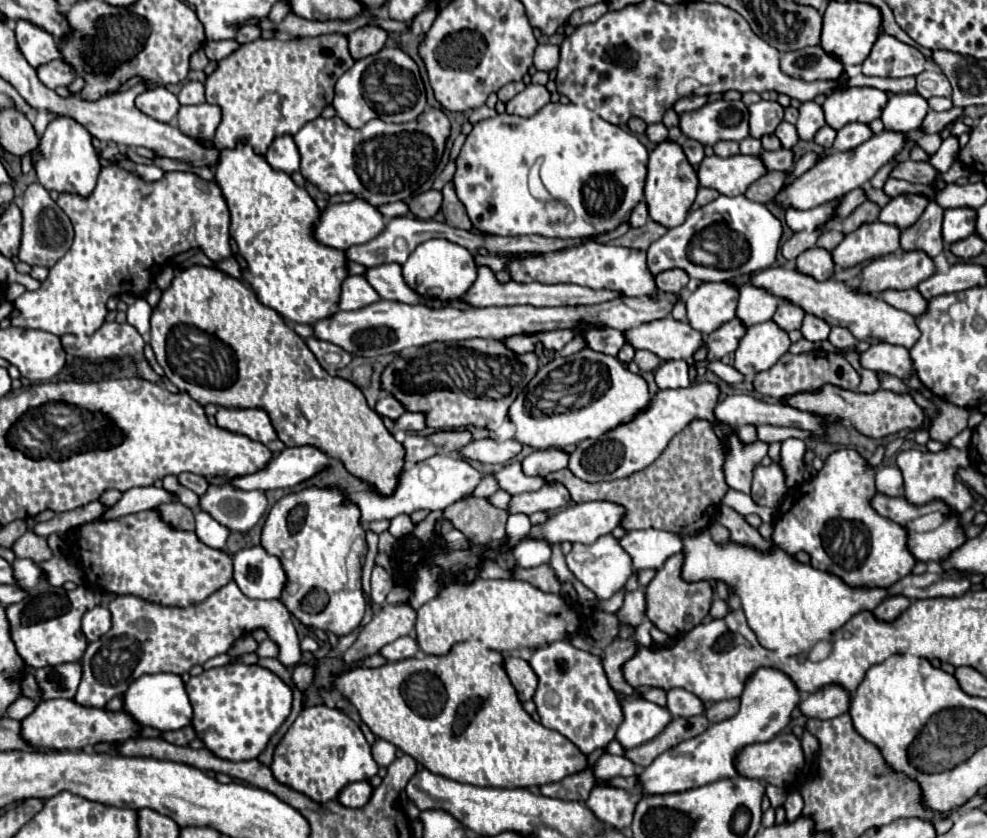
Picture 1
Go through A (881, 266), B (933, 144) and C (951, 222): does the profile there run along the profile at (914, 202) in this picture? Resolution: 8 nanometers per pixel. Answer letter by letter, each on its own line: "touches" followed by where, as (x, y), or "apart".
A: apart
B: apart
C: apart

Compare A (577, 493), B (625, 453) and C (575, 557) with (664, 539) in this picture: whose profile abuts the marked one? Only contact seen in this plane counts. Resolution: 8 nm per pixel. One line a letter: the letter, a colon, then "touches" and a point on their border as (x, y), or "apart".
A: touches (657, 529)
B: apart
C: touches (626, 554)

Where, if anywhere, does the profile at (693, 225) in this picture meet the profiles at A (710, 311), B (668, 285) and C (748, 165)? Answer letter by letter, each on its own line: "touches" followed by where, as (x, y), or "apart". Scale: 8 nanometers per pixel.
A: touches (712, 281)
B: touches (676, 268)
C: touches (731, 196)

